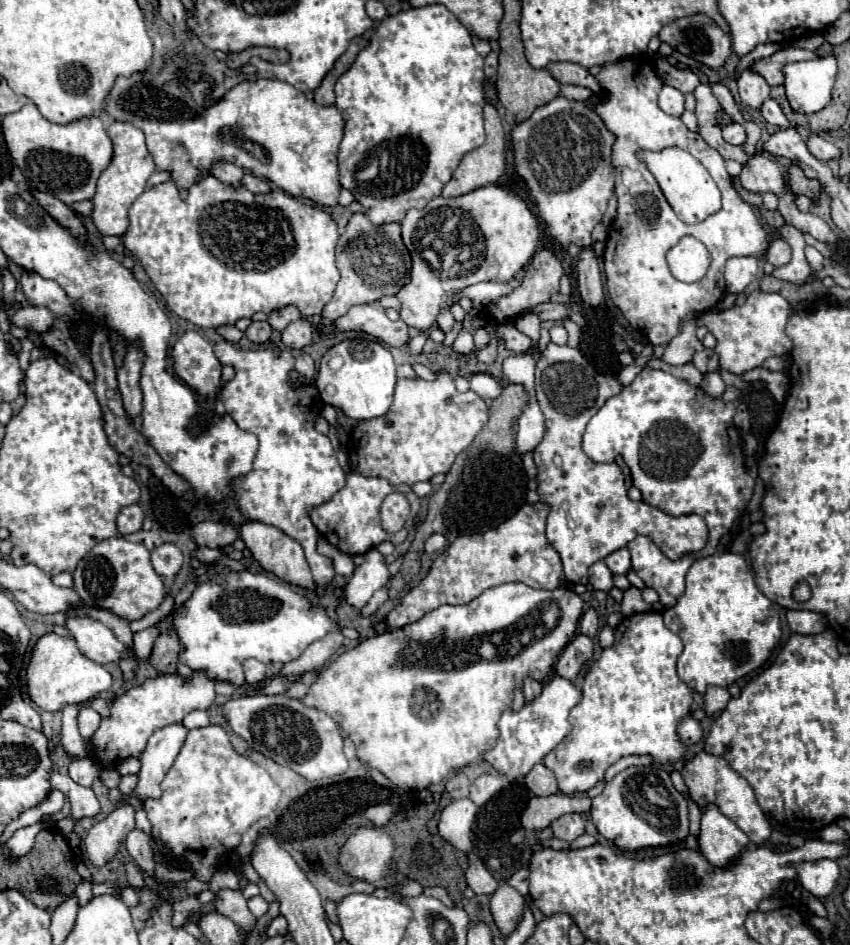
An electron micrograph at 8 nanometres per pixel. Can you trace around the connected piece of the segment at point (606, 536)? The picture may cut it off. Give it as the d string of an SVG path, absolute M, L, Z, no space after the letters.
M550 343L546 347L546 351L542 353L538 367L536 367L536 399L538 399L538 405L544 413L544 417L546 417L544 441L534 449L534 461L538 465L538 495L540 495L540 501L550 505L546 535L562 559L566 579L572 583L586 585L590 565L596 561L602 561L612 551L626 547L636 535L646 535L654 543L660 543L660 549L672 559L686 555L686 553L692 553L692 551L700 551L700 547L704 547L706 537L708 537L706 523L698 515L672 519L670 515L664 515L656 507L648 507L646 503L638 503L638 501L628 499L624 475L622 475L620 467L616 463L610 463L610 465L594 463L582 451L580 441L582 441L582 433L586 429L586 423L606 403L606 399L610 399L612 395L616 395L620 391L622 391L622 387L614 377L600 375L578 349L572 349L568 345L560 347L560 345Z

